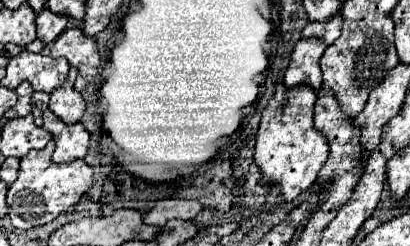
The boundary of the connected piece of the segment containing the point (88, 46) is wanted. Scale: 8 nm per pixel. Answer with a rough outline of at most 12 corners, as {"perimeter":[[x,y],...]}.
{"perimeter":[[78,27],[66,29],[50,57],[66,57],[78,69],[74,83],[82,91],[98,73],[96,41]]}

